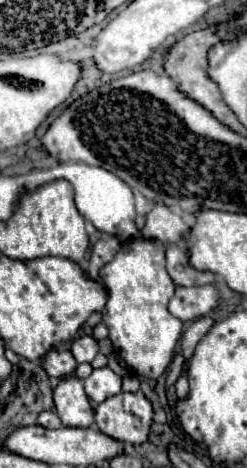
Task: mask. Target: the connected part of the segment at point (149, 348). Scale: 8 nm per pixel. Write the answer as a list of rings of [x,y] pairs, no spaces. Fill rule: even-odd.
[[[135,238],[125,242],[117,256],[99,272],[109,290],[109,300],[101,314],[109,328],[113,350],[133,374],[151,380],[157,380],[167,370],[183,328],[183,324],[167,310],[175,284],[165,270],[165,250],[167,246],[159,240]]]

